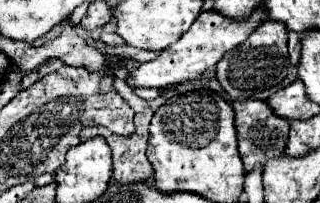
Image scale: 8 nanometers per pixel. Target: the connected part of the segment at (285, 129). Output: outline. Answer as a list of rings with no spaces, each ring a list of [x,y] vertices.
[[[245,99],[233,101],[235,109],[235,127],[239,139],[239,155],[243,159],[245,171],[253,171],[255,165],[265,165],[269,159],[279,159],[285,155],[287,139],[289,139],[289,121],[279,117],[267,101],[263,99]]]

